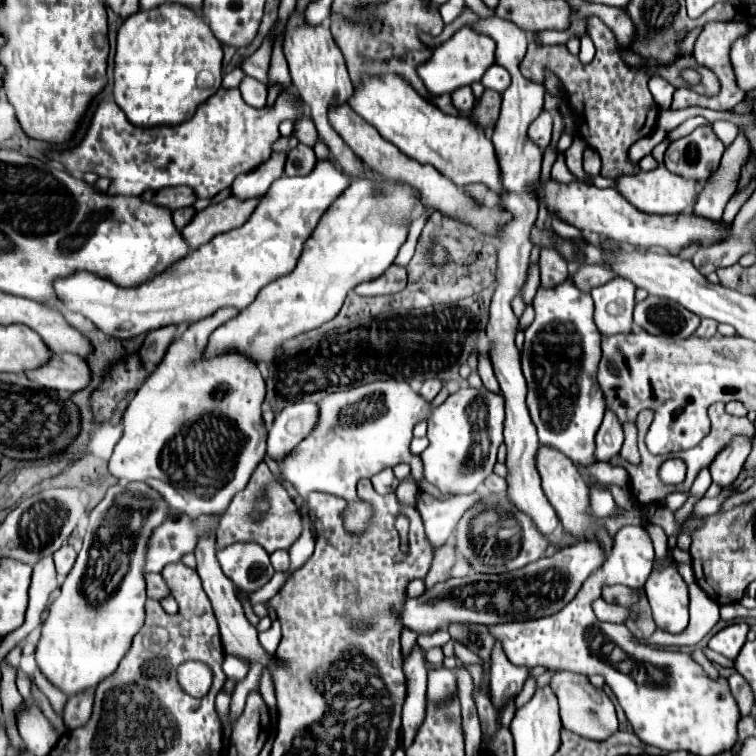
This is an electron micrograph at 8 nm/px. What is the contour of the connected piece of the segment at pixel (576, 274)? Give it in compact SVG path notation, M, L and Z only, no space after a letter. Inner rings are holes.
M584 265L584 267L576 267L572 273L572 283L582 291L582 293L590 293L590 289L608 283L610 279L614 279L616 275L610 269L602 269L596 265Z

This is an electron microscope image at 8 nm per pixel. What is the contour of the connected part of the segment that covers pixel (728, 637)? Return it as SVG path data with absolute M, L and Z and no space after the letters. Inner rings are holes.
M732 623L726 629L718 631L710 639L708 647L712 651L716 651L716 653L722 653L728 659L736 659L740 649L742 649L742 645L746 643L746 633L748 633L748 625L746 623Z

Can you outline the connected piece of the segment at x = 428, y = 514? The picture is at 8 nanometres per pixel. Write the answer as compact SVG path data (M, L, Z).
M428 493L418 495L416 507L422 515L426 535L434 549L440 547L444 541L448 541L448 535L452 533L454 525L460 521L460 515L464 515L470 507L474 507L476 501L480 501L478 493L446 497L446 499L436 499Z

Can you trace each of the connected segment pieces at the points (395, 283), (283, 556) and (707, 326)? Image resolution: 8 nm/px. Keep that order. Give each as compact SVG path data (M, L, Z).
M392 265L380 277L376 277L372 281L360 283L354 291L358 295L374 297L374 295L394 295L394 293L400 293L404 287L406 287L406 269Z
M274 551L270 555L270 561L272 561L272 567L276 571L286 571L290 567L290 557L288 557L288 551Z
M702 319L700 327L698 327L698 331L696 331L694 335L696 335L696 337L712 337L712 335L716 333L716 327L718 327L716 321L712 321L712 319Z

